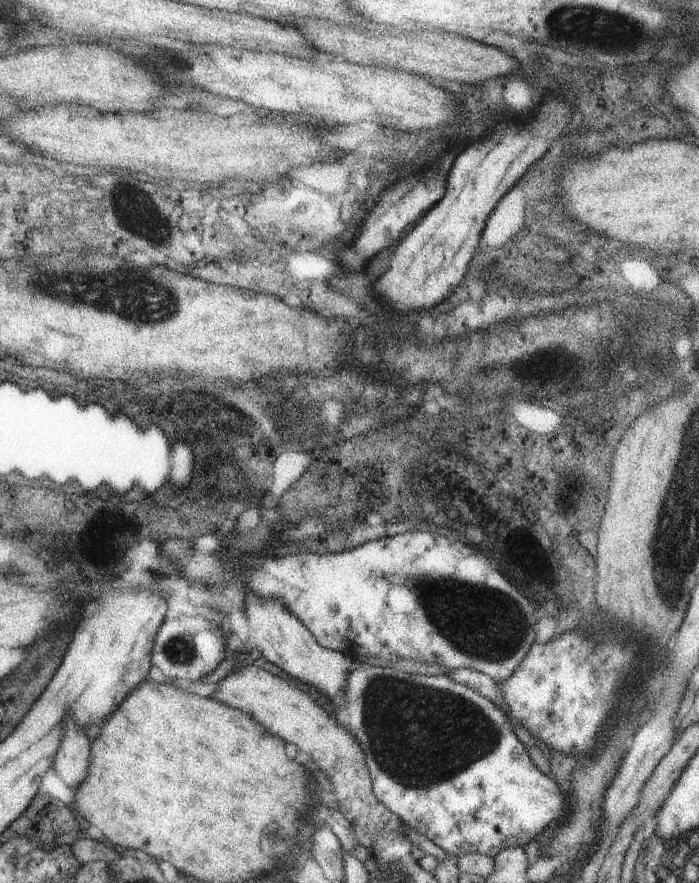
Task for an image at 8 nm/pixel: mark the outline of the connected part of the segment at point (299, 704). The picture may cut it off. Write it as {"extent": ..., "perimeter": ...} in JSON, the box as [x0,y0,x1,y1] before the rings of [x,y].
{"extent":[209,665,401,849],"perimeter":[[[249,665],[229,672],[214,685],[209,698],[242,710],[271,734],[287,742],[287,746],[311,756],[312,770],[325,772],[333,786],[331,797],[338,802],[339,812],[352,824],[359,845],[369,849],[381,831],[401,833],[401,821],[381,804],[372,791],[370,774],[352,733],[329,718],[327,712],[289,682],[264,669]]]}

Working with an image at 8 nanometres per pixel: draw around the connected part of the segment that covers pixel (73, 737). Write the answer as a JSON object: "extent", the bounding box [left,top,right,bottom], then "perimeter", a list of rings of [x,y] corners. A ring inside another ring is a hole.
{"extent":[52,722,90,792],"perimeter":[[[67,722],[60,746],[52,767],[65,786],[75,792],[88,773],[90,745],[85,734],[75,724]]]}

